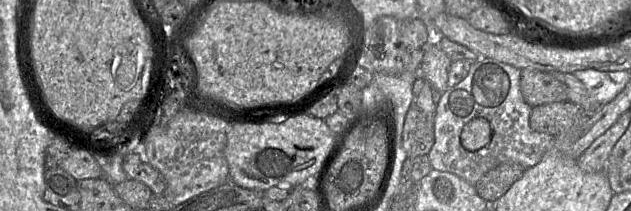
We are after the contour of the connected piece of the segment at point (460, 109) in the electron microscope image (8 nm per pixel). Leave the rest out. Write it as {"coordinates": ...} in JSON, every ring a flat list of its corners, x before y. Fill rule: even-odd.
{"coordinates":[[479,58,471,63,467,76,458,84,449,87,442,94,437,95,437,105,434,113,434,144,428,153,429,161,433,169,442,172,455,174,468,183,475,185,487,172,504,163,516,163,524,168,530,168,538,164,543,156,554,145,554,136,546,133,539,133,530,127,529,119,532,107,529,106,520,89,521,70,507,63,492,58]]}

